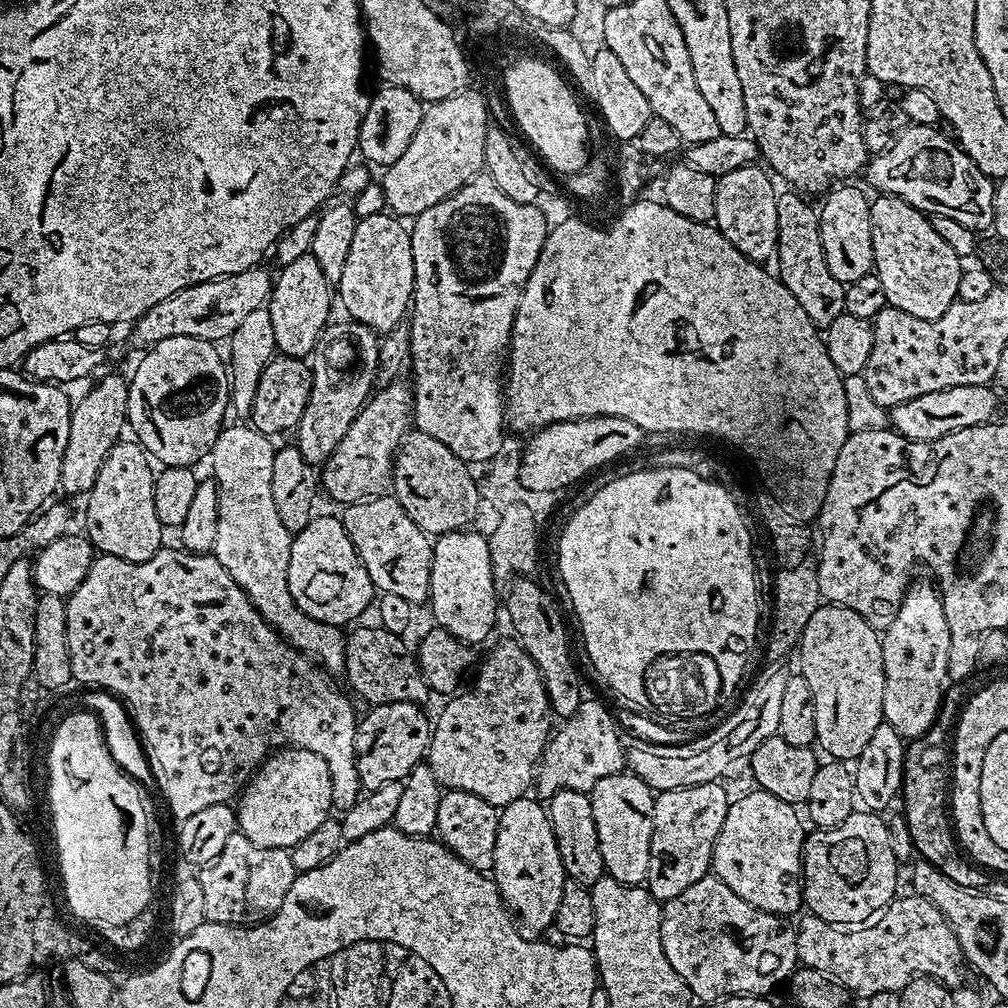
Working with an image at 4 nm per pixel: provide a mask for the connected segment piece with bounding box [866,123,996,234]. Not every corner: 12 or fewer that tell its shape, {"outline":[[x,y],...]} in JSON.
{"outline":[[904,129],[866,165],[877,193],[973,232],[994,182],[951,135]]}

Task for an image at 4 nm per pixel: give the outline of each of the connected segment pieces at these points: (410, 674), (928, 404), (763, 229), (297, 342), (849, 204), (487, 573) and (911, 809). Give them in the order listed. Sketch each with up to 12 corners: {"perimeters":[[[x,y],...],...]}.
{"perimeters":[[[353,627],[343,675],[369,705],[423,705],[430,689],[403,635]],[[952,386],[890,409],[899,436],[934,442],[993,423],[995,387]],[[747,164],[716,181],[714,226],[743,256],[776,255],[778,188]],[[310,254],[279,269],[266,305],[277,353],[311,357],[334,288]],[[836,186],[819,205],[822,250],[845,286],[873,271],[872,205]],[[435,537],[430,605],[477,646],[496,624],[489,537]],[[947,685],[931,730],[904,754],[902,813],[919,859],[987,889],[956,843],[950,733],[970,695]]]}

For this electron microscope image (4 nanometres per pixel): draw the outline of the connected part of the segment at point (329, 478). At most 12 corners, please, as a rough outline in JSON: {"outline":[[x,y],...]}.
{"outline":[[412,385],[377,387],[322,465],[340,506],[381,495],[413,427]]}

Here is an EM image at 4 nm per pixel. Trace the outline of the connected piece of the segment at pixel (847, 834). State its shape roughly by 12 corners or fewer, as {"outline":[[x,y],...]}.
{"outline":[[883,815],[804,838],[811,915],[860,926],[897,895]]}

